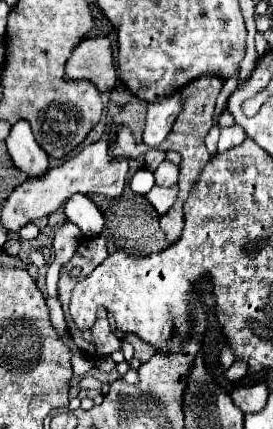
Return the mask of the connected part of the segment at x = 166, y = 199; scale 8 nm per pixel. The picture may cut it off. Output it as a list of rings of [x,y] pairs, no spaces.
[[[153,186],[153,188],[147,192],[147,200],[153,204],[153,208],[155,208],[159,214],[165,214],[165,212],[173,206],[175,196],[177,196],[177,186],[169,186],[169,188]]]

